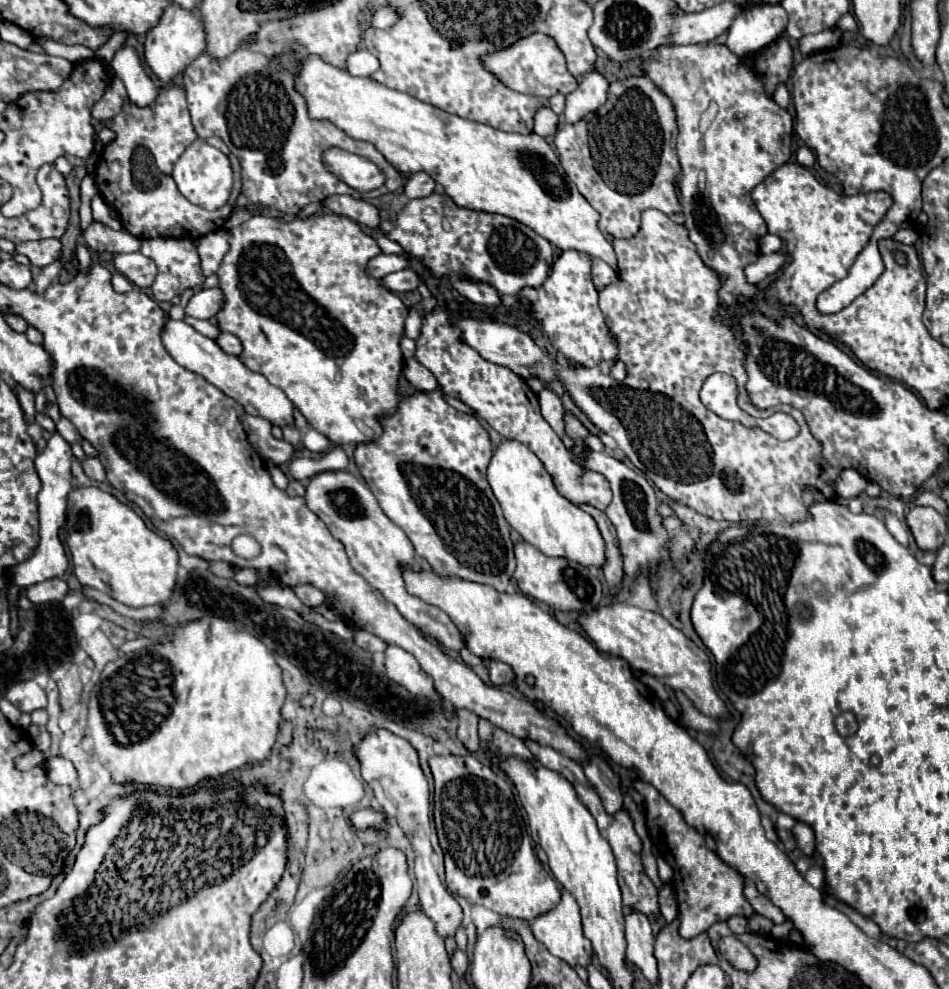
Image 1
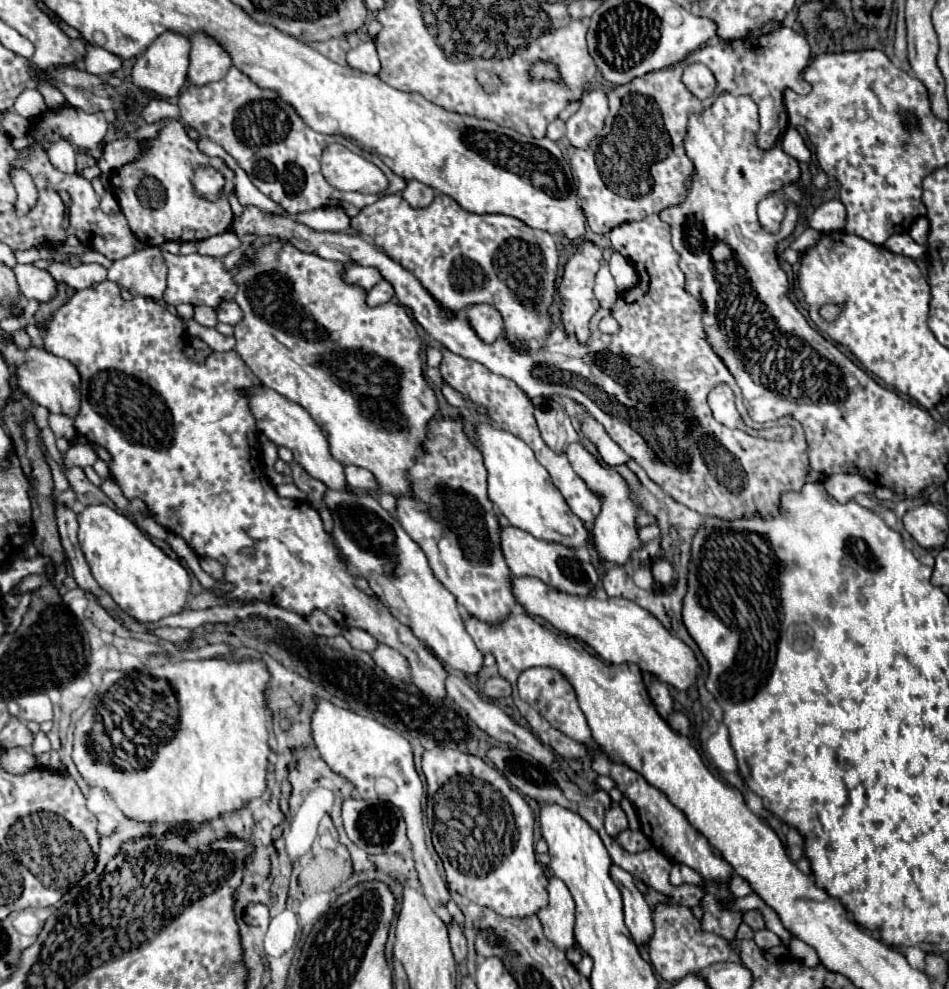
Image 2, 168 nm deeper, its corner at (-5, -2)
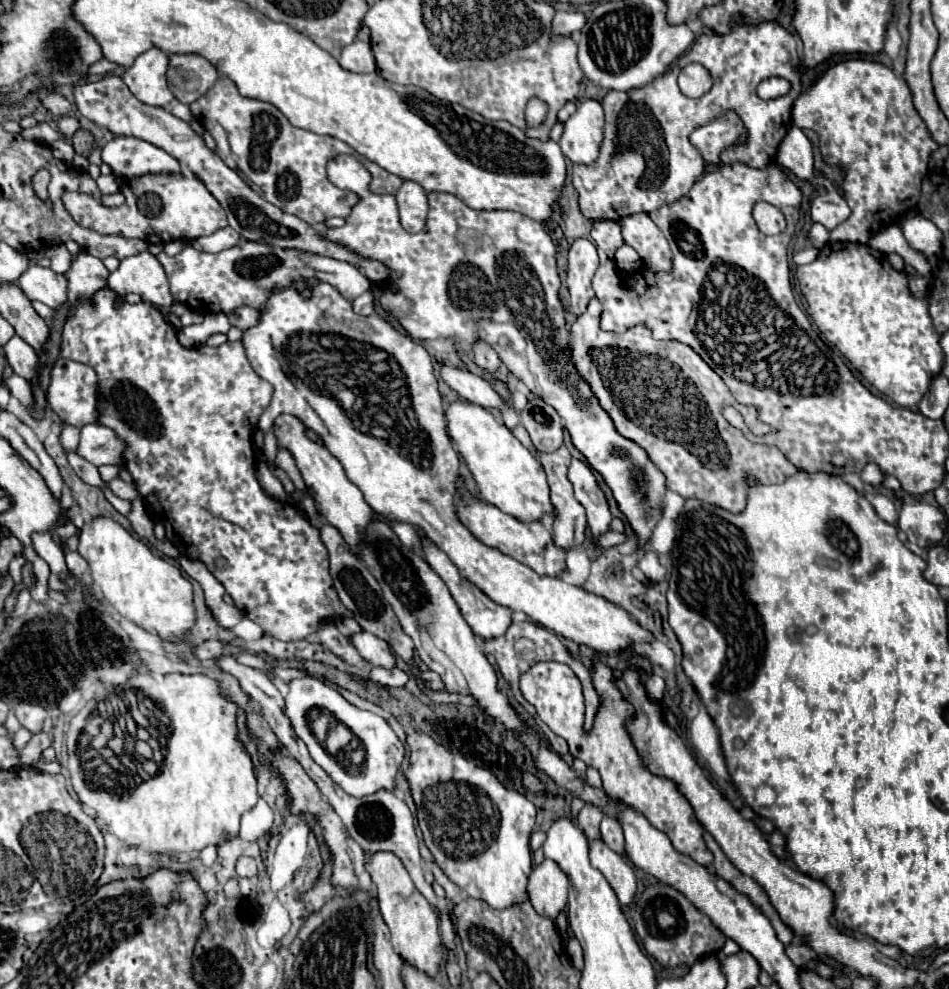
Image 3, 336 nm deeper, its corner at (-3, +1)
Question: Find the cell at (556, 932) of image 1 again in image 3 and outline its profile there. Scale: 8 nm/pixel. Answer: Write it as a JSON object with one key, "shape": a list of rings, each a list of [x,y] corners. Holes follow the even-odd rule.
{"shape":[[[545,860],[543,864],[535,866],[527,884],[535,912],[551,920],[557,920],[561,910],[567,906],[567,888],[567,876],[553,860]]]}

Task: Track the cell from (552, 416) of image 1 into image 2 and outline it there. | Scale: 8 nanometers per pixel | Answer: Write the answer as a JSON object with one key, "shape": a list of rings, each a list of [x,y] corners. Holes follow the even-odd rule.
{"shape":[[[571,445],[567,447],[567,457],[569,463],[573,465],[575,473],[585,481],[585,485],[601,499],[601,513],[595,519],[593,531],[591,531],[591,543],[595,547],[595,551],[599,553],[601,559],[605,561],[613,561],[613,563],[625,563],[631,555],[631,551],[639,549],[643,543],[637,537],[637,525],[635,525],[635,517],[639,513],[637,505],[631,501],[629,497],[629,487],[623,481],[623,477],[613,469],[607,467],[603,463],[599,463],[591,453],[587,453],[581,445]]]}

